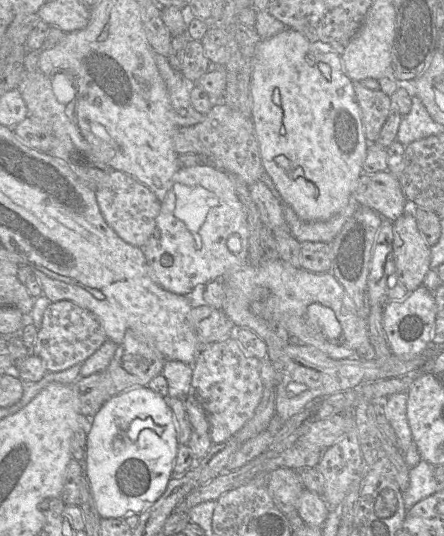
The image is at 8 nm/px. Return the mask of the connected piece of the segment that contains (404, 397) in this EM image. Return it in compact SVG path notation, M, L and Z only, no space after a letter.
M408 391L395 393L388 397L385 413L392 425L399 444L400 450L405 452L413 443L411 428L407 419Z

